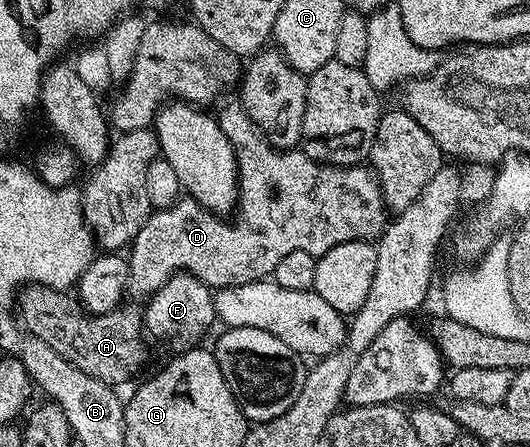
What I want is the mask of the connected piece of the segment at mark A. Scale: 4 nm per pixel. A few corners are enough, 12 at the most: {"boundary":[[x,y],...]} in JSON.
{"boundary":[[29,284],[23,329],[120,388],[143,368],[141,311],[90,314],[70,295]]}

